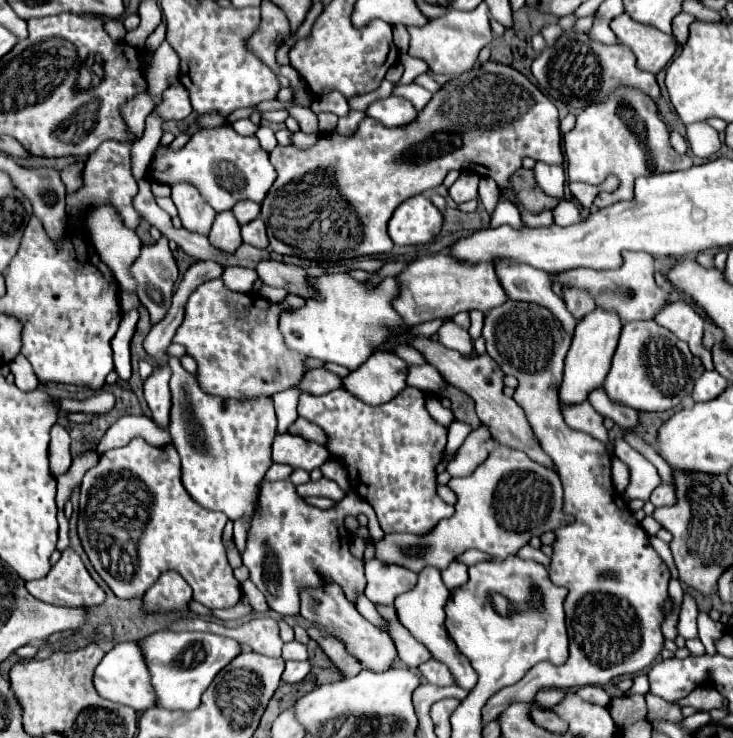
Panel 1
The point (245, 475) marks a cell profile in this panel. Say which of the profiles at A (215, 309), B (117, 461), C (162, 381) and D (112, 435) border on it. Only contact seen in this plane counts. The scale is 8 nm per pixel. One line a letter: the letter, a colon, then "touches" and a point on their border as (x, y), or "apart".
A: touches (226, 398)
B: touches (187, 491)
C: touches (170, 393)
D: touches (169, 433)

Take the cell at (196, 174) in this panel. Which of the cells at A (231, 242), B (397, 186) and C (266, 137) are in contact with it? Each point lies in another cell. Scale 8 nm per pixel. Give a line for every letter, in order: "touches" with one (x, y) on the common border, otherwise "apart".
A: touches (224, 210)
B: touches (275, 177)
C: touches (260, 144)

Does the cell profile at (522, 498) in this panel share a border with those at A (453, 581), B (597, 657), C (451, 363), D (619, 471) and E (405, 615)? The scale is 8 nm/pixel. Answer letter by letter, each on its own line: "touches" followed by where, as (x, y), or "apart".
A: touches (447, 565)
B: touches (563, 503)
C: touches (526, 455)
D: apart
E: touches (430, 566)

